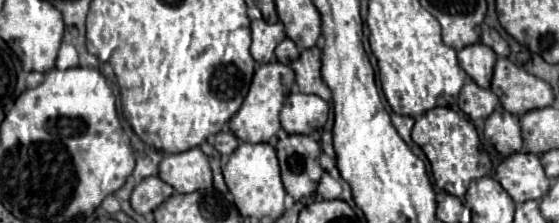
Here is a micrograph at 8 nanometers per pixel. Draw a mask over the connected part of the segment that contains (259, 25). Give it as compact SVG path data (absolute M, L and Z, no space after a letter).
M264 19L252 21L252 47L250 53L258 63L270 63L276 45L286 37L282 23L266 23Z

